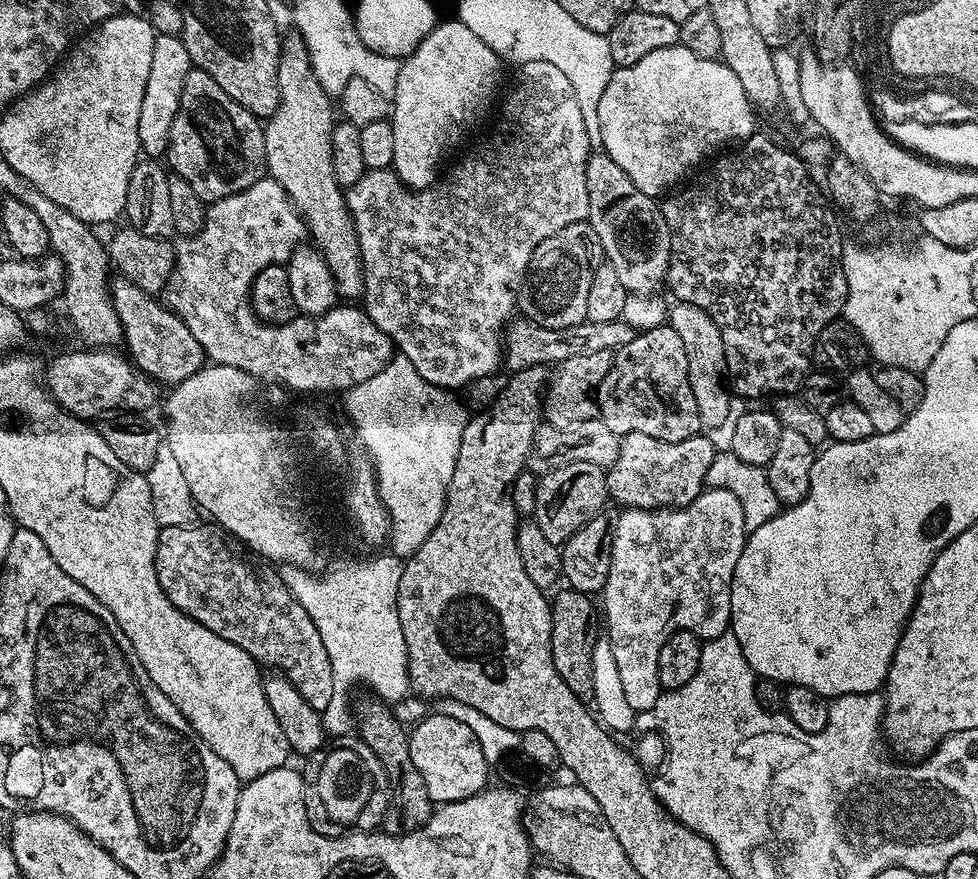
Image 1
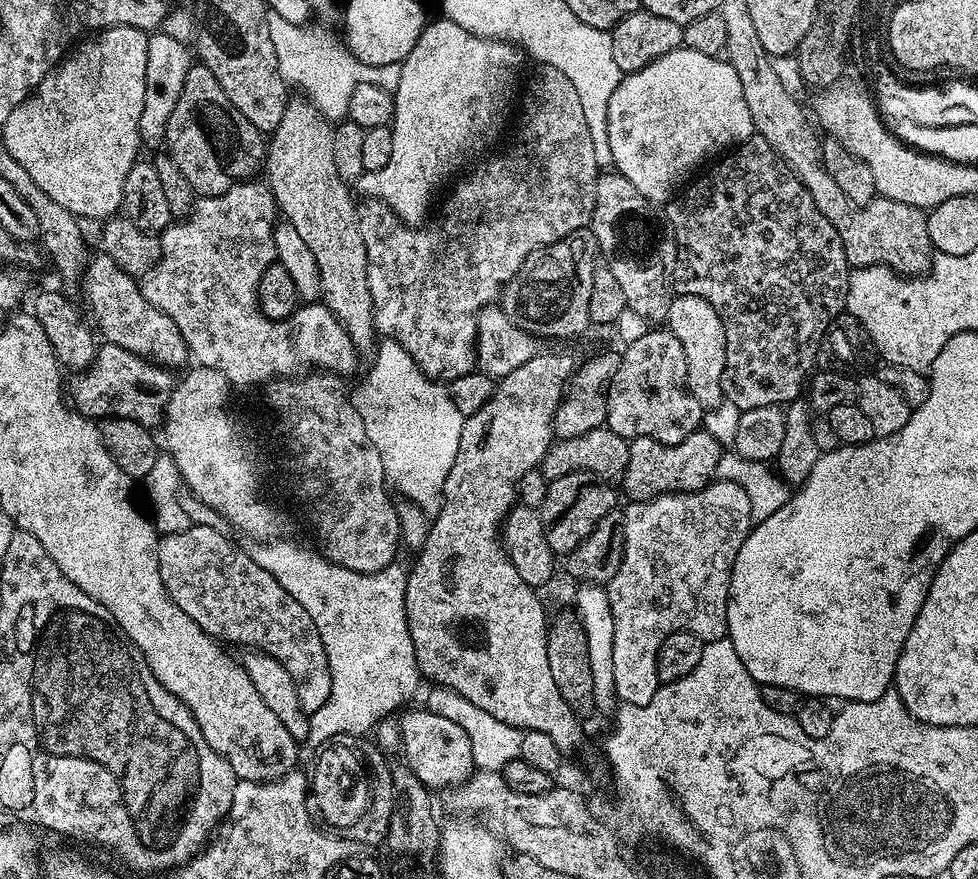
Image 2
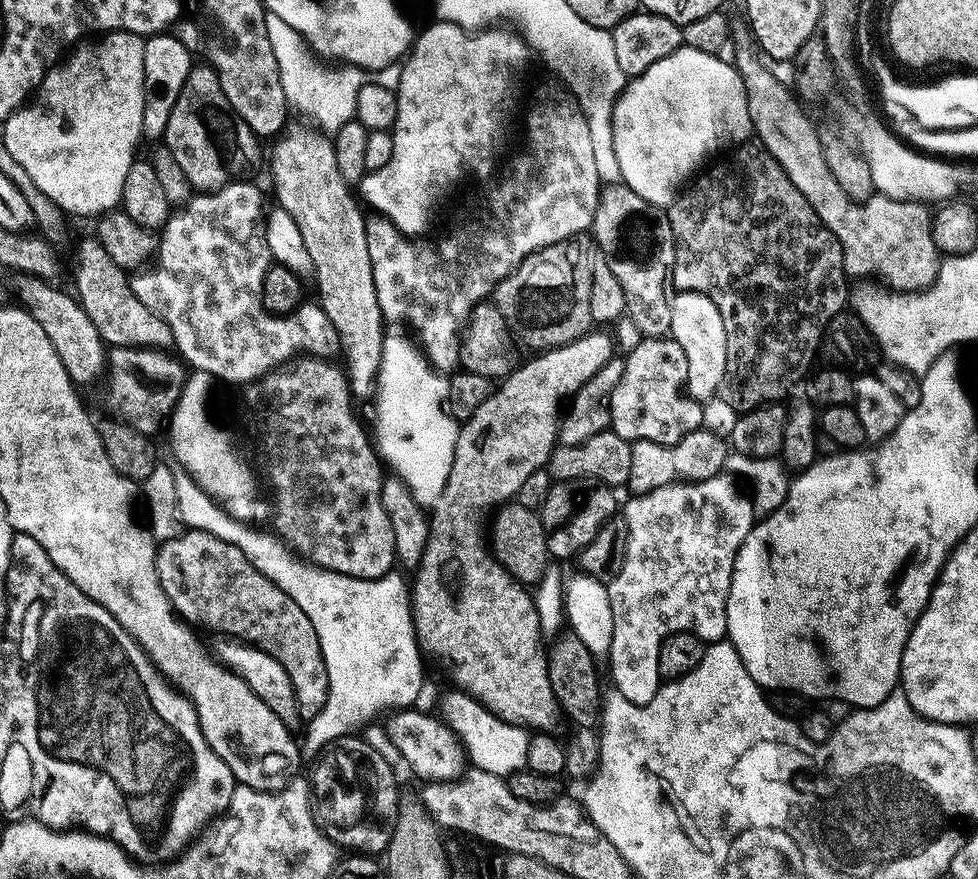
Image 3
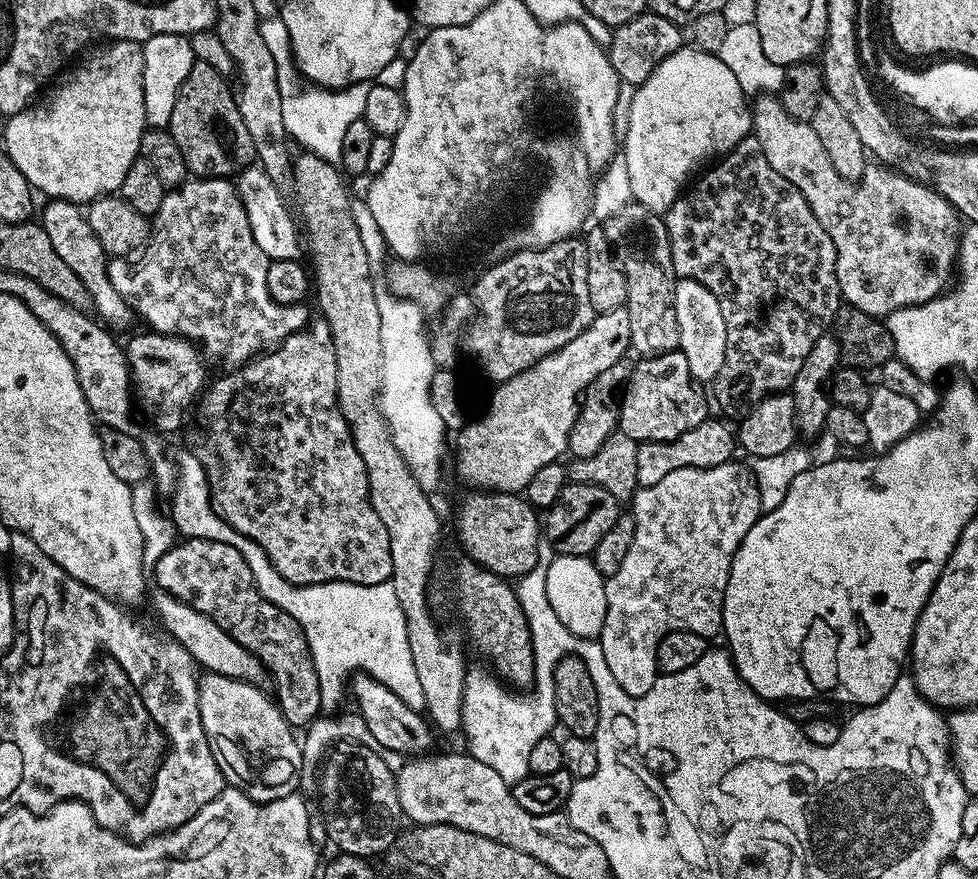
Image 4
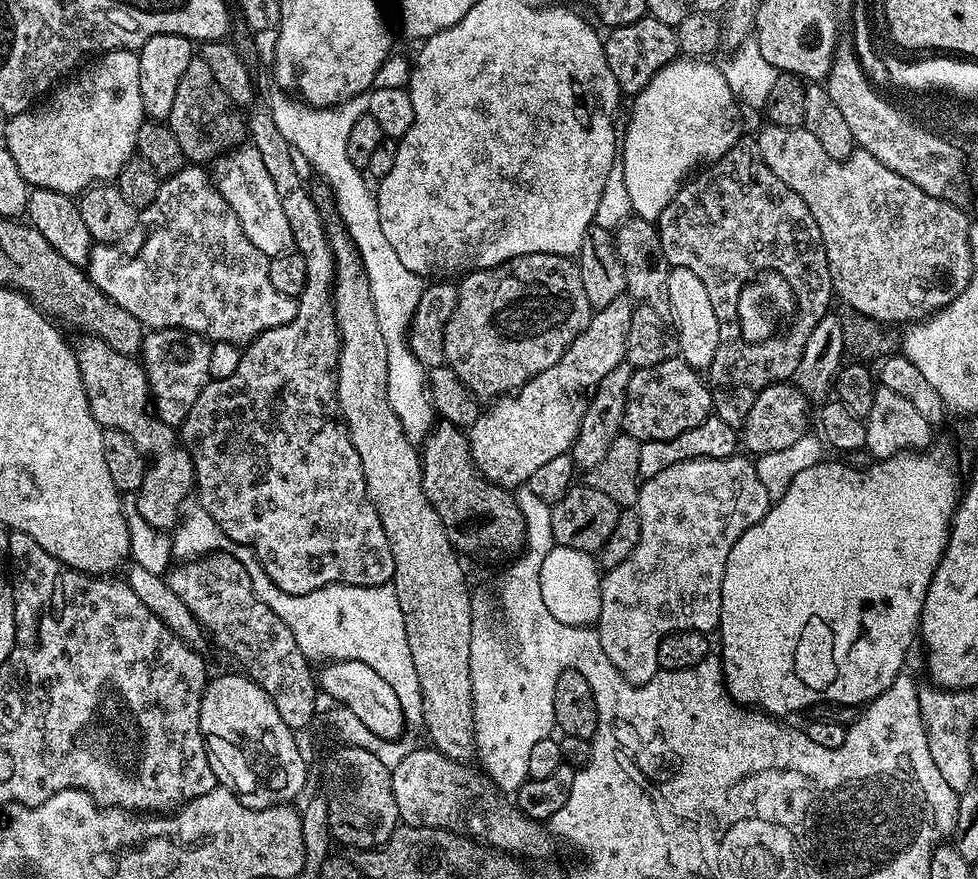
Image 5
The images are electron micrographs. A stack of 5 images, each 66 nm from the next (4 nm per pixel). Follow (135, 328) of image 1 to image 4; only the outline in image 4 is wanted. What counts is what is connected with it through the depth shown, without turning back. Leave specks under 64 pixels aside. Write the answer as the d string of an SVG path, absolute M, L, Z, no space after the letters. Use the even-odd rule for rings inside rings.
M49 199L46 204L48 205L45 206L44 213L38 216L38 223L46 230L46 238L50 238L50 243L58 253L58 258L62 258L62 262L66 262L66 266L70 266L70 270L74 270L74 274L82 278L82 286L86 286L92 299L91 307L96 308L95 315L109 329L130 327L132 320L134 321L134 310L125 302L122 294L114 290L110 282L109 257L104 251L102 242L94 238L94 230L90 230L90 222L85 209L74 201Z

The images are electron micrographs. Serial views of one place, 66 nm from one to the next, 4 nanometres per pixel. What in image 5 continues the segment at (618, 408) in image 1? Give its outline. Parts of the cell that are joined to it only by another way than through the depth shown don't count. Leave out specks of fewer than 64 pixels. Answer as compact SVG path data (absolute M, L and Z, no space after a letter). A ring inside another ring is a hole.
M679 355L650 368L638 368L633 371L628 387L628 405L624 411L624 428L627 435L641 442L645 440L669 440L702 426L708 416L713 415L712 390L702 379L697 369L691 368Z

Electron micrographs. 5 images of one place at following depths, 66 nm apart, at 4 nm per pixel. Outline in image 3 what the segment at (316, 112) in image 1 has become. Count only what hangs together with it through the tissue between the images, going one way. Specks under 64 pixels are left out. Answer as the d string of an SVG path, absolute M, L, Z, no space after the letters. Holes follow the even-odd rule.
M304 128L297 132L288 130L273 143L277 143L272 148L275 203L290 214L310 254L313 263L311 275L316 278L316 292L320 295L319 311L330 318L340 339L340 352L344 356L342 368L348 377L348 390L356 398L371 397L376 378L380 375L386 321L374 290L374 270L370 266L370 250L366 246L366 216L360 213L361 205L353 189L338 170L331 139L319 131L311 131Z

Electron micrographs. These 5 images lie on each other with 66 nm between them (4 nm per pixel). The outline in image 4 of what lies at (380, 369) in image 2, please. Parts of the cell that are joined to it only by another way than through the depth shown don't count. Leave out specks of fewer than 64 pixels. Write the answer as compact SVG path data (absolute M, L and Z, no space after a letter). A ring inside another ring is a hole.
M387 287L376 289L378 318L382 322L382 382L380 406L388 419L392 441L408 463L418 486L432 494L440 484L440 459L444 456L446 429L432 401L430 386L438 371L432 361L430 336L424 333L426 314L412 300L404 300Z

